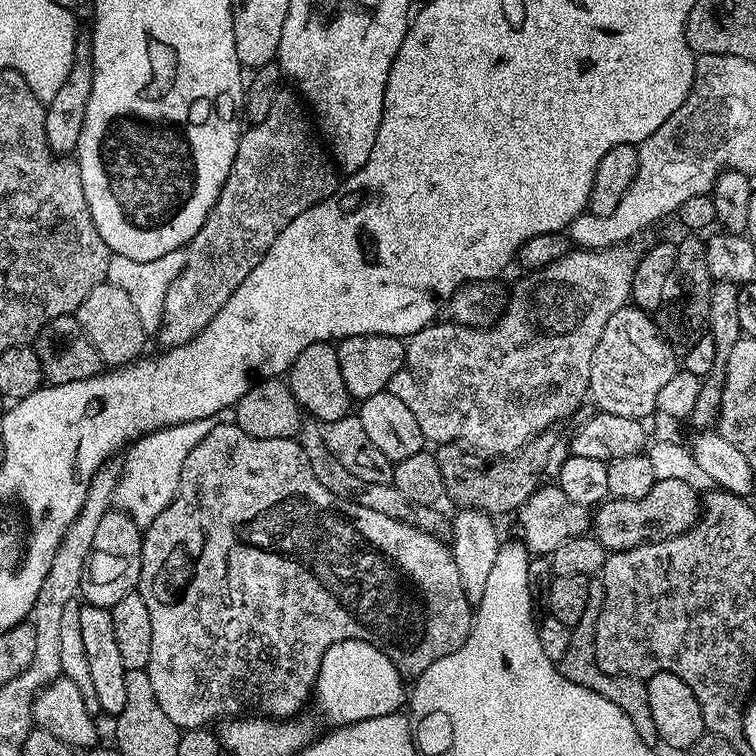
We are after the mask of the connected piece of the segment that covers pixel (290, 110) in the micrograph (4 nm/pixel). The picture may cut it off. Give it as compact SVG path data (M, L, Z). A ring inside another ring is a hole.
M284 90L277 91L274 103L270 106L270 114L266 114L262 122L252 124L241 131L230 174L220 187L220 193L206 222L202 222L198 234L194 234L194 238L186 246L184 269L172 279L166 290L164 315L160 317L158 333L158 339L164 346L175 346L193 340L212 321L214 314L218 314L218 310L226 306L230 294L234 294L234 290L238 290L238 286L242 286L250 272L262 262L262 258L274 246L274 238L278 238L280 231L290 222L294 222L298 214L328 199L336 191L337 169L325 145L321 141L320 145L312 137L313 125L310 120L308 125L301 101L293 96Z

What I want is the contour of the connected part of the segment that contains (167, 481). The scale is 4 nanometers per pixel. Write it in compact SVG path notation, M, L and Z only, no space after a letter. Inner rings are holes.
M211 416L198 418L175 424L169 428L159 428L156 432L147 433L135 441L127 449L128 457L122 463L120 480L116 483L114 504L121 512L125 512L140 529L150 526L154 518L170 504L176 496L178 482L182 476L182 465L190 450L214 430L217 421Z

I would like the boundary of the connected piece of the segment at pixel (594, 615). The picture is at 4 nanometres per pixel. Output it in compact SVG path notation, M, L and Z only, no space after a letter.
M589 579L586 610L582 614L582 619L571 629L570 646L567 648L566 654L562 654L562 658L558 661L560 673L570 682L591 692L602 694L602 698L614 702L614 706L618 706L618 710L622 710L622 714L626 714L626 718L630 718L630 722L634 722L634 730L638 730L638 738L642 738L642 742L646 742L649 746L655 745L658 741L658 730L654 730L654 718L650 715L647 683L634 676L608 676L600 669L594 658L594 630L598 626L598 614L602 614L603 605L603 579Z

